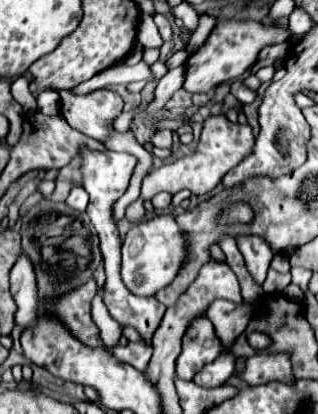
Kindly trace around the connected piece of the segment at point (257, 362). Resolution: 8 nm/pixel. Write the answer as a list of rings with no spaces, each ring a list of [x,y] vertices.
[[[255,354],[255,356],[249,356],[249,358],[245,358],[243,372],[239,372],[237,376],[251,386],[267,384],[271,380],[293,382],[291,362],[287,362],[287,358],[283,358],[283,354],[275,354],[275,356]]]

